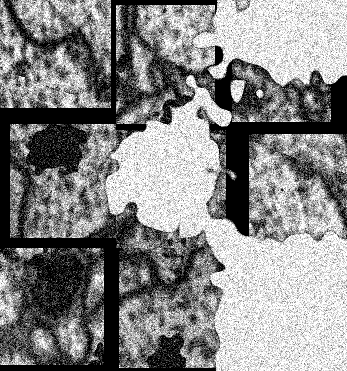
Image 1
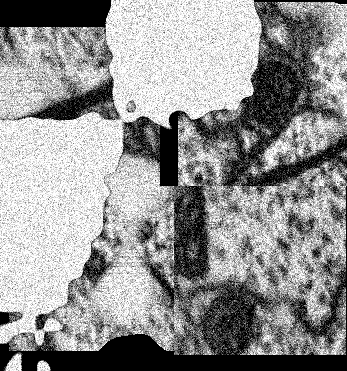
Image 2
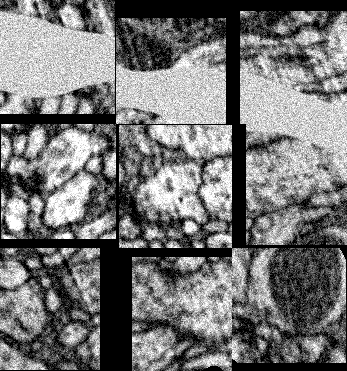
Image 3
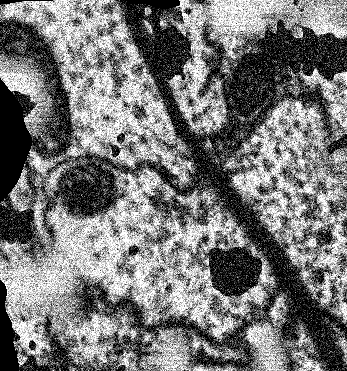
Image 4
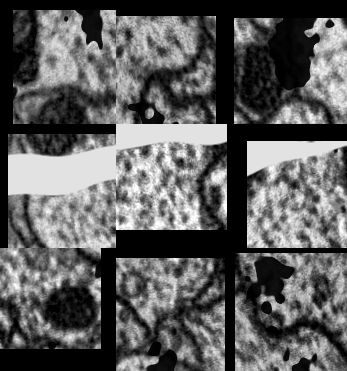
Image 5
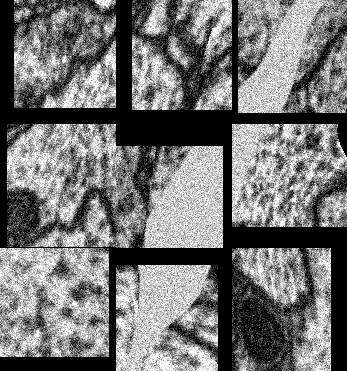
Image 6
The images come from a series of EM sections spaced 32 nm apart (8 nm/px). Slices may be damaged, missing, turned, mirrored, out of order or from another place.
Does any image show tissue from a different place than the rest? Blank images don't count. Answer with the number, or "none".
3

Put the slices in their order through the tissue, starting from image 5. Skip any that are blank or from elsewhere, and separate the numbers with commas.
5, 2, 1, 6, 4

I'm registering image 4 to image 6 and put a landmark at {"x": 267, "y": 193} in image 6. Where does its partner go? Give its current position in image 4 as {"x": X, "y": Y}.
{"x": 268, "y": 194}

